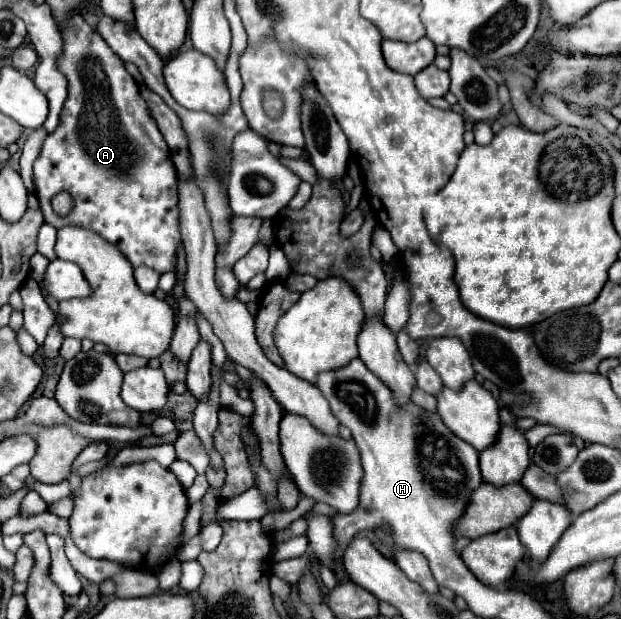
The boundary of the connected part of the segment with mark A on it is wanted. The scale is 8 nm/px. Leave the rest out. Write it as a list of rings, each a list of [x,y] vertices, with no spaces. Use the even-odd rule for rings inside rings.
[[[74,16],[68,30],[64,28],[62,30],[62,38],[64,38],[64,54],[60,56],[58,60],[58,68],[62,70],[62,74],[68,78],[68,100],[64,104],[64,110],[60,114],[60,124],[58,128],[46,136],[44,140],[44,146],[42,146],[42,154],[40,158],[34,162],[34,182],[36,182],[36,196],[40,200],[40,208],[42,208],[42,214],[44,214],[44,220],[56,228],[62,228],[62,226],[70,226],[70,224],[76,224],[76,226],[84,226],[96,234],[100,234],[104,240],[108,240],[110,244],[114,244],[126,258],[128,262],[136,268],[136,266],[148,266],[152,270],[156,270],[158,274],[164,274],[164,272],[174,272],[176,270],[176,250],[180,246],[180,220],[178,220],[178,174],[176,174],[176,166],[168,154],[168,146],[160,134],[160,130],[156,128],[156,122],[154,118],[150,116],[150,110],[148,110],[148,104],[144,102],[142,94],[140,94],[140,88],[136,84],[136,80],[128,74],[128,70],[124,68],[124,62],[120,56],[116,56],[112,52],[112,48],[102,40],[102,36],[98,36],[90,24],[82,18],[82,16]],[[58,192],[68,192],[74,200],[74,206],[72,206],[72,212],[68,214],[68,218],[60,218],[52,206],[50,206],[50,200],[52,196],[56,196]]]

